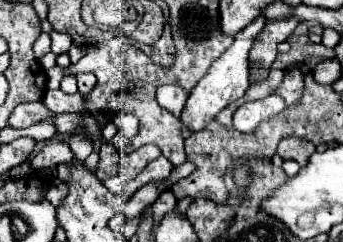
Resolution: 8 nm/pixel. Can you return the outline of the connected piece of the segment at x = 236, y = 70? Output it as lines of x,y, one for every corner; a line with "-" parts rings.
259,16
259,18
253,20
253,24
239,30
235,34
233,46
227,48
227,52
223,52
217,60
213,60
211,68
197,82
197,86
191,90
191,94
187,98
187,104
183,108
183,114
181,114
181,122
189,130
193,130
193,132
203,130
217,116
217,112
221,112
227,104
235,102
237,98
241,98
245,94
245,90
249,88
249,50
251,50
253,40
257,38
257,34
261,32
263,26
265,26
265,18

